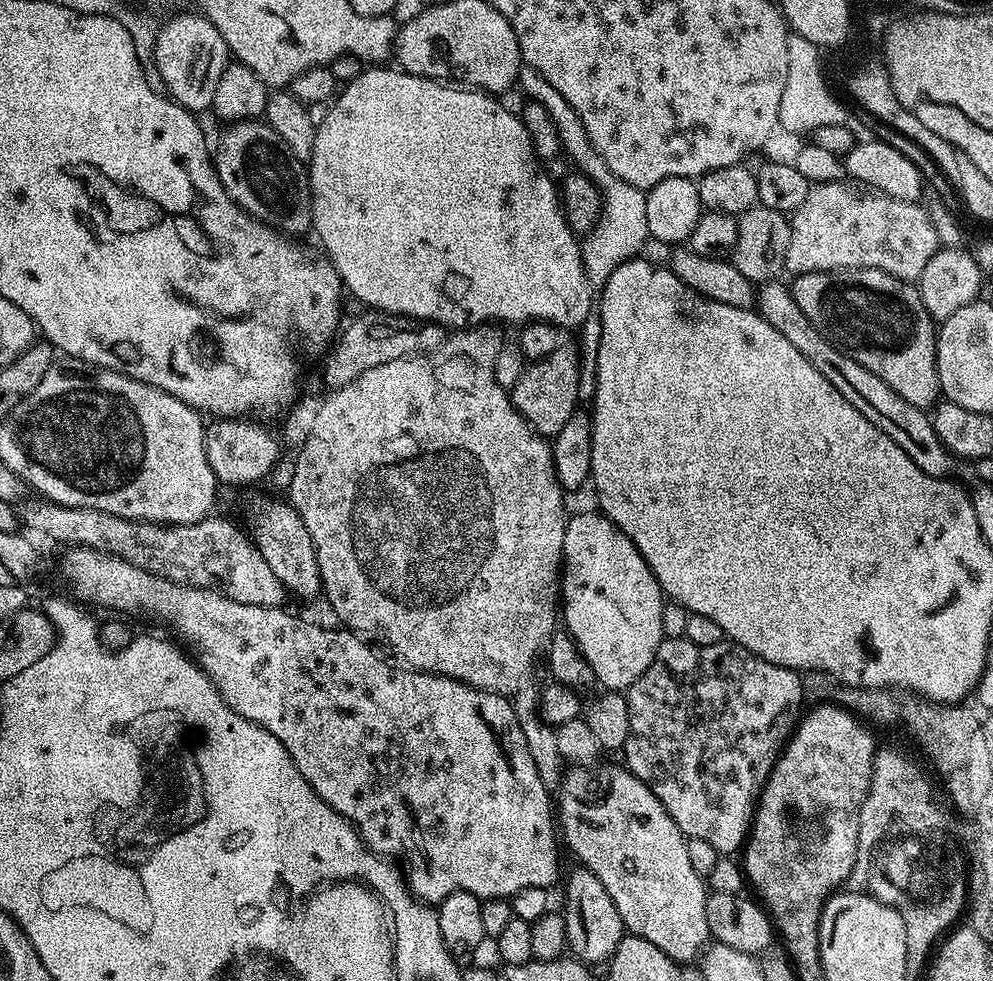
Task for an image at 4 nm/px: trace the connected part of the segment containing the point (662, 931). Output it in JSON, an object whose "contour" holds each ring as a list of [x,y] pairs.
{"contour":[[[573,767],[571,770],[563,773],[563,781],[558,789],[558,796],[560,796],[560,802],[558,798],[558,824],[562,829],[563,843],[566,845],[566,848],[566,843],[568,843],[569,850],[580,859],[577,861],[579,861],[583,867],[589,868],[598,878],[598,882],[602,882],[602,886],[606,886],[606,894],[610,894],[610,902],[614,902],[614,906],[618,906],[618,914],[622,918],[625,929],[627,929],[631,935],[646,938],[646,942],[654,942],[654,946],[658,946],[658,950],[662,950],[674,961],[685,962],[684,960],[692,959],[692,961],[695,961],[697,957],[703,953],[710,940],[708,935],[708,923],[706,922],[706,906],[704,905],[709,898],[705,881],[696,873],[694,866],[690,866],[690,858],[686,855],[688,840],[684,832],[678,830],[674,818],[670,818],[670,814],[666,814],[662,802],[658,802],[658,798],[655,794],[632,772],[629,772],[627,767],[619,767],[620,768],[597,767],[595,770],[592,768]]]}

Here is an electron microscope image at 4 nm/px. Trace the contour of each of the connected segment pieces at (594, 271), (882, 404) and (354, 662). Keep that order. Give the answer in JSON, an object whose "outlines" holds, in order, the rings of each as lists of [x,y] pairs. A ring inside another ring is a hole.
{"outlines":[[[[525,67],[519,75],[518,84],[520,88],[524,87],[524,92],[530,99],[537,100],[548,111],[548,116],[552,119],[552,124],[556,127],[561,142],[572,151],[572,160],[576,163],[573,165],[585,176],[589,176],[599,186],[600,192],[604,196],[604,215],[596,223],[595,228],[582,240],[584,269],[588,275],[588,281],[594,286],[602,286],[610,278],[610,274],[614,274],[614,270],[619,264],[633,259],[639,253],[636,251],[644,243],[649,243],[645,189],[630,186],[630,182],[622,182],[622,178],[614,175],[610,166],[606,166],[606,162],[602,162],[598,150],[594,150],[590,138],[586,138],[586,126],[582,126],[578,114],[574,114],[570,102],[566,102],[566,98],[562,98],[562,94],[558,94],[558,90],[554,90],[554,86],[550,86],[550,82],[546,82],[546,78],[539,76],[533,68]]],[[[775,279],[759,285],[755,307],[760,317],[770,322],[770,326],[774,326],[774,330],[778,330],[778,334],[782,334],[782,338],[786,338],[786,342],[790,342],[790,346],[794,346],[794,350],[798,350],[798,354],[802,354],[802,358],[806,358],[806,362],[810,362],[810,366],[814,366],[814,370],[818,370],[818,374],[822,374],[822,378],[826,378],[826,382],[830,382],[830,386],[834,386],[834,390],[838,390],[838,394],[842,394],[842,398],[846,398],[846,402],[850,402],[850,406],[854,406],[862,418],[866,418],[866,422],[878,426],[878,430],[882,430],[890,442],[898,442],[898,446],[906,450],[908,457],[921,470],[937,478],[951,477],[952,467],[958,464],[958,460],[944,447],[938,434],[934,434],[931,415],[925,409],[906,402],[902,394],[890,390],[890,386],[886,386],[878,374],[866,370],[866,366],[854,362],[845,352],[839,352],[812,325],[810,318],[802,314],[798,302],[794,302],[791,287],[787,283],[780,283],[779,279]]],[[[72,548],[71,550],[65,552],[68,553],[64,556],[64,580],[70,587],[72,587],[73,594],[77,596],[73,597],[75,597],[77,601],[83,602],[85,605],[97,604],[100,608],[113,608],[113,610],[116,611],[113,613],[116,614],[124,614],[120,612],[157,612],[157,614],[160,615],[166,623],[172,624],[173,630],[176,631],[186,643],[192,644],[193,650],[200,655],[200,660],[198,659],[198,667],[200,671],[207,676],[213,687],[216,688],[217,696],[221,696],[224,699],[226,706],[230,706],[230,710],[234,710],[239,716],[246,718],[250,722],[261,724],[262,727],[264,727],[265,732],[269,732],[269,734],[271,734],[274,738],[278,738],[278,742],[282,742],[282,746],[290,754],[290,758],[294,762],[296,769],[298,769],[302,774],[302,778],[306,778],[308,785],[311,786],[313,790],[315,790],[315,792],[335,810],[335,812],[342,814],[352,823],[356,833],[360,836],[360,841],[364,843],[370,851],[375,852],[376,855],[381,858],[396,858],[392,856],[404,856],[404,864],[402,863],[402,868],[406,873],[408,891],[411,892],[417,900],[429,906],[439,906],[439,904],[442,903],[442,901],[444,901],[450,894],[454,894],[455,892],[469,892],[470,894],[474,894],[483,902],[485,900],[503,900],[505,898],[511,898],[514,894],[518,894],[518,890],[526,890],[530,886],[538,886],[539,888],[547,889],[551,889],[553,887],[552,883],[554,883],[560,876],[561,848],[561,845],[558,843],[558,828],[554,823],[554,802],[553,799],[552,802],[549,799],[551,798],[550,791],[542,784],[542,779],[538,776],[538,769],[534,766],[533,759],[530,758],[530,751],[528,751],[526,746],[526,738],[523,737],[523,732],[519,728],[518,718],[515,716],[515,710],[513,708],[513,701],[509,699],[509,697],[500,696],[497,692],[483,692],[477,688],[471,688],[470,685],[461,684],[459,680],[452,680],[449,676],[437,676],[430,672],[405,670],[403,667],[400,667],[401,669],[391,668],[386,661],[379,660],[379,658],[367,648],[369,645],[365,643],[359,635],[353,634],[348,630],[341,630],[339,627],[336,627],[337,629],[319,628],[316,624],[303,624],[298,617],[291,616],[290,613],[284,612],[285,609],[283,607],[267,608],[266,606],[250,606],[249,604],[243,604],[242,602],[234,602],[230,597],[221,594],[214,588],[189,588],[182,584],[176,584],[173,580],[167,580],[161,576],[154,576],[152,573],[142,570],[138,566],[134,566],[130,562],[126,562],[117,556],[107,556],[105,552],[95,552],[93,548]]]]}

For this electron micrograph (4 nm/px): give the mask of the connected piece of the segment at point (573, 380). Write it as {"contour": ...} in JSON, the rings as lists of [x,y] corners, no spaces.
{"contour":[[[564,342],[558,350],[554,350],[554,354],[550,354],[544,360],[529,363],[522,378],[514,382],[510,390],[512,405],[539,436],[545,438],[556,436],[558,430],[562,430],[562,426],[566,426],[566,422],[570,422],[570,418],[576,415],[578,405],[581,403],[578,394],[579,373],[580,353],[573,345],[571,348],[568,342]]]}

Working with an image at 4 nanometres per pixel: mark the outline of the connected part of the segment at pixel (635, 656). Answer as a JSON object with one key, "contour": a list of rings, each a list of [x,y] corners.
{"contour":[[[596,510],[569,515],[562,561],[562,624],[590,664],[590,670],[594,670],[601,689],[627,690],[654,662],[654,654],[665,639],[662,630],[665,603],[665,594],[646,558],[642,558],[634,542],[609,516]]]}

